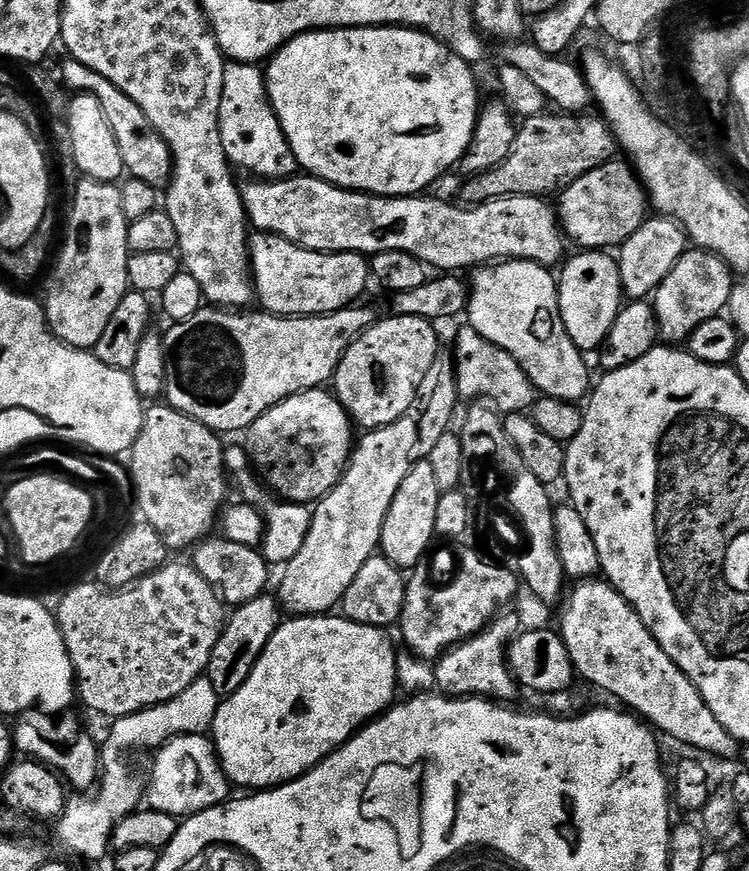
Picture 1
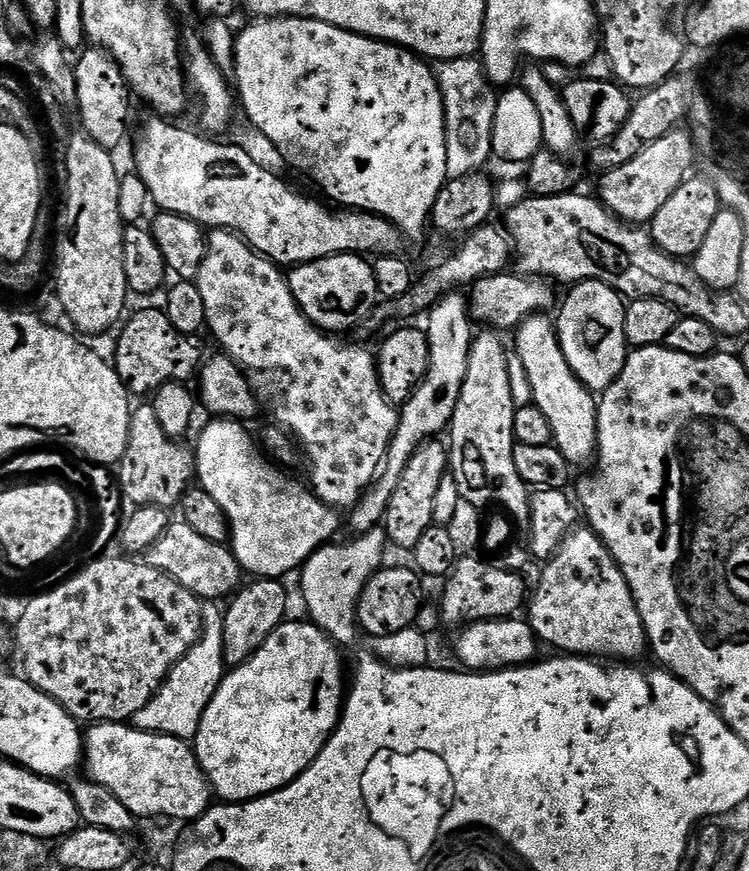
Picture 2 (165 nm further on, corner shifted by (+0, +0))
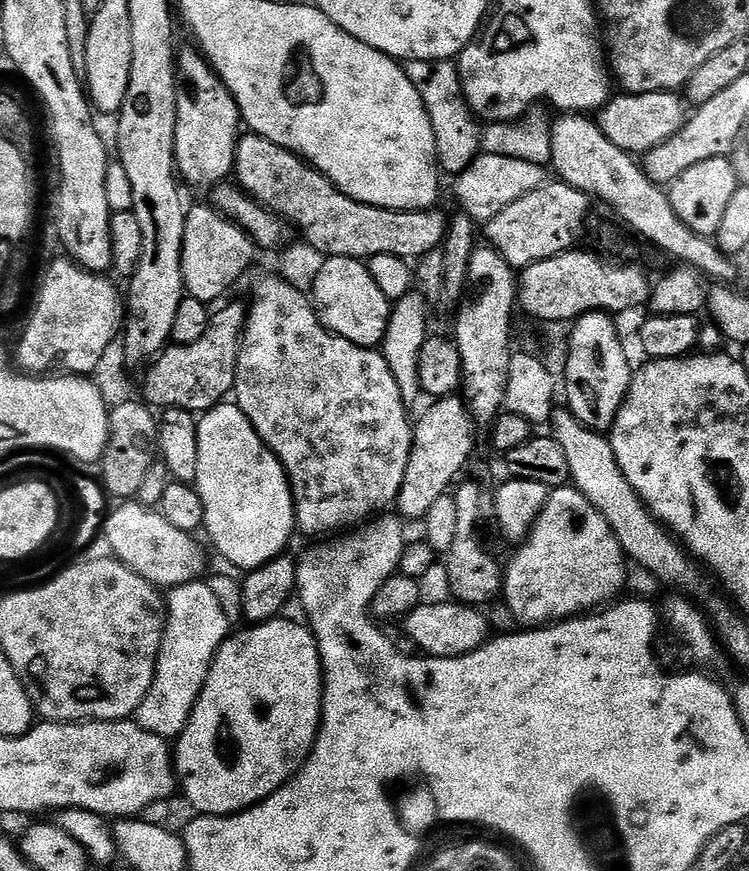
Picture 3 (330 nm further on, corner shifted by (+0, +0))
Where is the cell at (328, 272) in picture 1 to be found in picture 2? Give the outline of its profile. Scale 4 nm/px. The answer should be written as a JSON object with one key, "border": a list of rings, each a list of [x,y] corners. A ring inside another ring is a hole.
{"border":[[[360,254],[327,256],[309,264],[297,264],[287,277],[296,304],[303,310],[305,318],[328,334],[340,334],[336,332],[344,332],[362,323],[367,316],[373,315],[378,304],[372,265]]]}

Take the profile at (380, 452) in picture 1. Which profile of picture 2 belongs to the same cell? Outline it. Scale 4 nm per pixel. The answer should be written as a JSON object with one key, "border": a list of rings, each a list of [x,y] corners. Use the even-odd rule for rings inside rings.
{"border":[[[460,290],[449,292],[434,307],[428,309],[426,319],[430,346],[428,369],[422,383],[412,391],[412,395],[399,409],[394,438],[390,442],[388,455],[376,479],[364,497],[357,502],[356,507],[351,509],[353,533],[368,532],[383,521],[390,494],[394,494],[394,486],[398,486],[398,478],[402,470],[406,470],[406,462],[414,458],[414,454],[423,444],[439,437],[439,432],[443,428],[445,431],[451,425],[454,406],[458,406],[458,394],[462,394],[462,382],[466,382],[468,355],[474,339],[474,324],[468,310],[468,296]]]}

